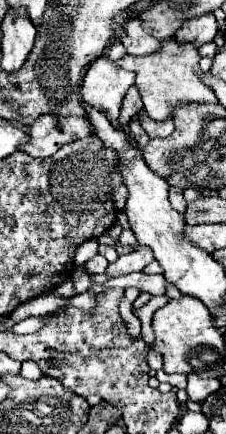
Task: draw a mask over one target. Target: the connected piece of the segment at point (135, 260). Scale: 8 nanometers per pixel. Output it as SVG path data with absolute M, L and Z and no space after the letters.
M137 244L131 254L119 256L117 262L109 264L107 266L107 272L103 276L91 276L91 280L97 282L97 284L103 284L111 276L123 276L123 274L131 274L131 272L141 272L149 262L153 262L151 248Z

